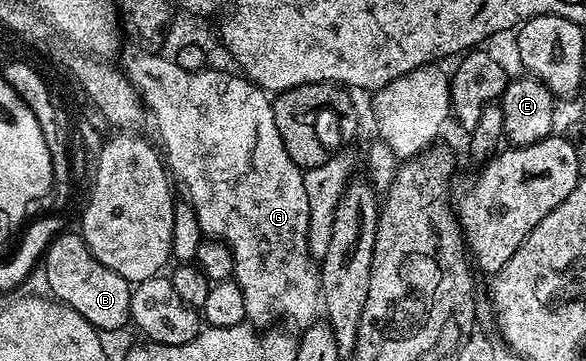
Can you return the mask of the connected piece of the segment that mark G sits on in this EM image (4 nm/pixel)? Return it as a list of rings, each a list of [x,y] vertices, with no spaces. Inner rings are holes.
[[[143,52],[140,56],[131,56],[125,63],[125,71],[127,73],[128,80],[131,81],[135,86],[136,92],[141,97],[141,103],[145,109],[146,115],[151,116],[151,124],[155,127],[154,139],[157,141],[158,147],[161,149],[161,155],[165,161],[165,167],[169,173],[170,179],[173,181],[174,187],[177,189],[178,195],[191,207],[193,214],[197,216],[197,222],[199,223],[199,229],[203,232],[204,237],[220,240],[223,244],[226,244],[227,249],[233,254],[233,262],[235,263],[235,274],[233,280],[239,284],[241,294],[244,295],[245,302],[245,316],[248,321],[256,329],[267,330],[275,324],[278,320],[292,320],[293,323],[299,324],[298,326],[306,326],[308,324],[316,323],[317,316],[315,311],[318,313],[321,308],[321,293],[319,291],[319,270],[317,267],[316,257],[311,255],[309,250],[309,242],[307,241],[307,231],[309,230],[309,194],[305,194],[305,182],[303,181],[304,169],[299,168],[294,162],[293,158],[289,158],[289,154],[285,150],[285,142],[281,142],[281,134],[277,134],[277,122],[273,122],[273,100],[268,93],[264,92],[262,88],[257,87],[256,84],[252,84],[250,80],[244,78],[242,75],[234,74],[232,71],[214,71],[214,70],[200,70],[197,72],[190,72],[185,70],[181,66],[177,66],[174,59],[168,58],[162,54],[156,54],[156,56],[150,56],[149,53]]]

